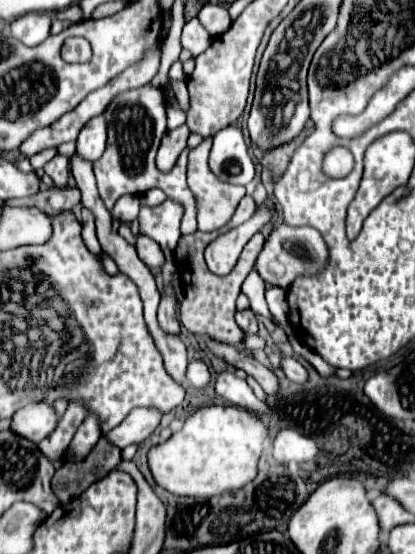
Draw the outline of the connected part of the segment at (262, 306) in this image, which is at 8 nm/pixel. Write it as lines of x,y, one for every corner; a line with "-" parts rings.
257,270
249,272
249,276
245,278
241,290
249,298
251,310
261,314
261,316
265,316
265,318
269,318
269,310
267,310
267,302
265,302
265,282
257,274

